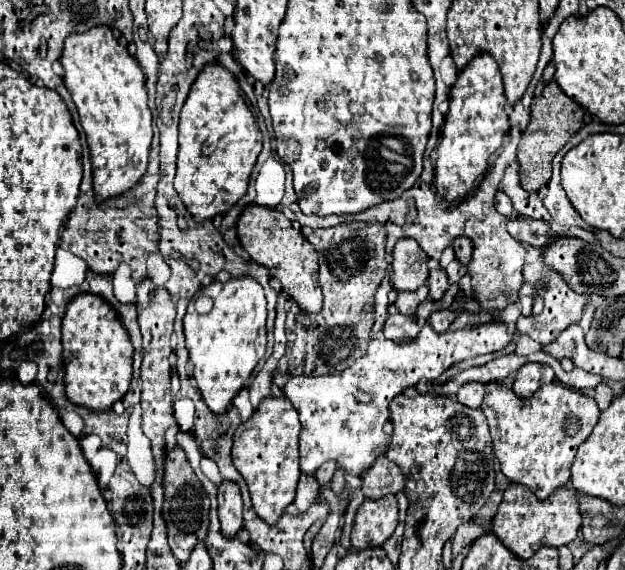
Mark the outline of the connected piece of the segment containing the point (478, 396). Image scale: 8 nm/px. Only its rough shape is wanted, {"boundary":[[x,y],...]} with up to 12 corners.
{"boundary":[[462,385],[456,399],[478,409],[484,385]]}

